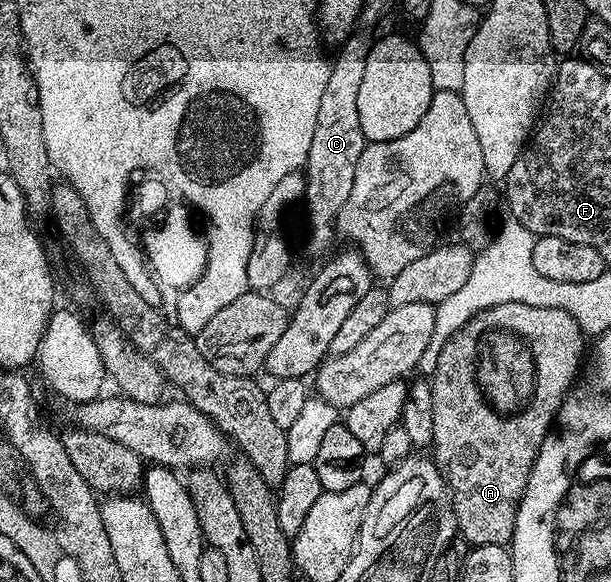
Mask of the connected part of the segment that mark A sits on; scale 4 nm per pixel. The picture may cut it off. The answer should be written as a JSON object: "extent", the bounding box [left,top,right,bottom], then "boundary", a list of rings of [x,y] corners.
{"extent":[430,303,586,547],"boundary":[[[503,303],[487,307],[486,310],[474,315],[458,334],[451,335],[444,343],[444,348],[438,357],[438,365],[430,377],[432,408],[434,409],[434,437],[430,451],[434,456],[436,466],[440,468],[444,482],[448,484],[452,497],[452,508],[456,514],[456,526],[465,544],[472,547],[482,545],[503,547],[511,544],[516,514],[520,508],[520,498],[524,496],[536,454],[540,451],[542,441],[547,437],[548,432],[553,430],[556,415],[560,412],[561,405],[564,404],[564,398],[568,396],[581,374],[580,358],[584,355],[584,339],[586,340],[585,332],[576,324],[575,317],[566,313],[561,307],[535,307],[525,303]]]}

